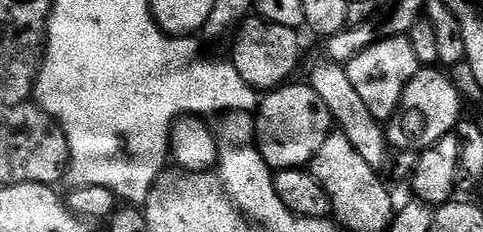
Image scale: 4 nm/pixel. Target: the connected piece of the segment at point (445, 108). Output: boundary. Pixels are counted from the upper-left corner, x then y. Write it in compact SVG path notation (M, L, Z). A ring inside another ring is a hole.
M438 67L419 68L412 83L404 87L404 95L400 95L400 103L385 126L386 139L395 150L421 153L440 143L444 135L457 130L459 121L464 117L462 105L464 98L458 93L449 72Z

